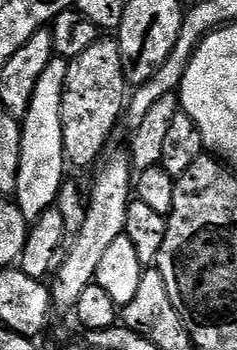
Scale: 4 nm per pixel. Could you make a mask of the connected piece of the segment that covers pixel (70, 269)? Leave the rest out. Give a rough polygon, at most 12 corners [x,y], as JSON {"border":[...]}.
{"border":[[127,153],[87,191],[76,243],[51,275],[52,305],[75,311],[134,194]]}

